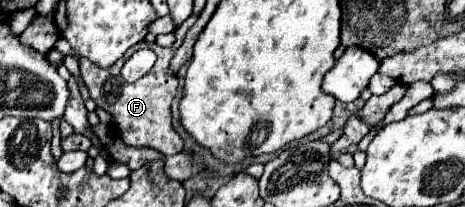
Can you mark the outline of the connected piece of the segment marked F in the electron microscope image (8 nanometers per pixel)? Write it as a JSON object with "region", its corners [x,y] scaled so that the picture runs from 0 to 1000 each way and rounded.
{"region":[[[301,198],[288,227],[292,227],[292,246],[318,227],[340,266],[327,343],[314,353],[305,382],[297,382],[288,401],[271,401],[271,391],[249,382],[245,362],[237,362],[232,333],[215,333],[198,295],[189,295],[185,275],[172,285],[176,382],[181,382],[181,401],[194,440],[194,469],[206,498],[206,517],[232,536],[245,565],[241,575],[245,623],[249,623],[245,652],[254,671],[262,671],[271,700],[335,720],[357,758],[378,749],[378,739],[391,729],[396,691],[383,662],[383,643],[374,633],[370,556],[366,556],[366,507],[370,507],[370,478],[374,478],[378,420],[383,420],[383,372],[366,343],[366,295],[374,275],[374,246],[340,227],[335,208],[314,208],[314,198]]]}

